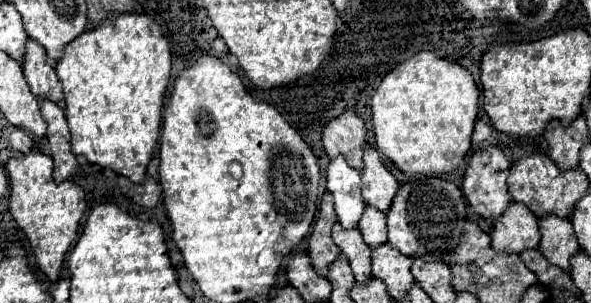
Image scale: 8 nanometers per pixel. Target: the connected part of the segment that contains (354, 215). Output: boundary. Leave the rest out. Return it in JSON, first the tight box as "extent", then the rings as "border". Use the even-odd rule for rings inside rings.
{"extent":[327,157,365,229],"border":[[[335,157],[327,167],[327,189],[335,197],[335,213],[345,229],[357,227],[365,201],[361,197],[361,175],[343,157]]]}

